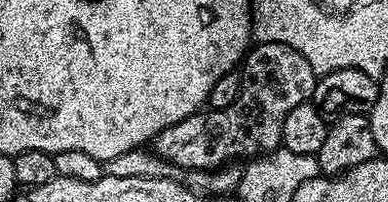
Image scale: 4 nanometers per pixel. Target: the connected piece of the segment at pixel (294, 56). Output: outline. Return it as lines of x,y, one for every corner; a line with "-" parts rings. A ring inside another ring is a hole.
276,42
252,45
241,63
241,92
237,92
237,100
224,110
204,108
165,128
153,139
154,153
164,163
171,165
172,162
188,172
210,172
277,150
283,141
285,116
289,116
297,104
311,100
316,81
315,69
301,52

